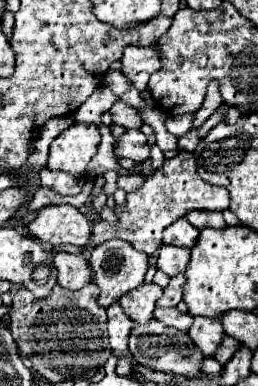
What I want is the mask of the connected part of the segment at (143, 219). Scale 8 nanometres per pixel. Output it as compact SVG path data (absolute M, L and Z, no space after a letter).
M180 151L172 159L164 159L164 165L146 177L146 183L128 193L126 197L126 209L116 207L116 215L120 219L118 227L106 225L102 219L94 223L90 245L100 245L108 239L124 239L134 245L134 249L144 251L146 255L152 255L162 245L162 231L166 225L176 221L178 217L184 217L192 209L208 209L208 211L224 211L228 207L228 191L224 187L208 185L202 181L202 177L196 171L196 161L192 153Z

